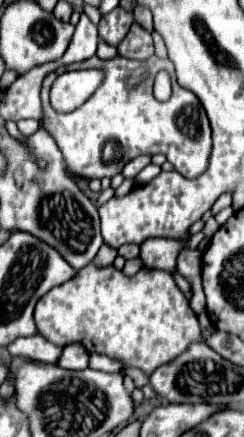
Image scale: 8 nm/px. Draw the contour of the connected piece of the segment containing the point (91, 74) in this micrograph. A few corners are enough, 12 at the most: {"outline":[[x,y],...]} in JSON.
{"outline":[[66,71],[50,89],[58,113],[80,107],[102,83],[100,71]]}

